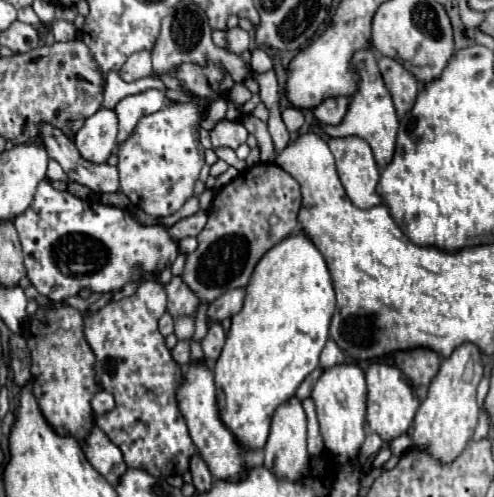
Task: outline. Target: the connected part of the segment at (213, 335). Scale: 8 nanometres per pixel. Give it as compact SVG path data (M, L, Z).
M211 324L211 326L209 326L209 332L207 332L207 336L205 336L205 340L201 342L203 352L205 352L205 358L211 360L211 362L215 362L215 360L219 358L219 354L221 354L221 348L223 348L225 340L226 334L223 332L221 324Z

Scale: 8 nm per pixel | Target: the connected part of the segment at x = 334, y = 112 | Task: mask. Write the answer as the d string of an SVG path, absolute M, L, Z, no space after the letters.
M337 96L337 98L329 98L325 102L321 102L313 112L315 112L315 118L323 124L341 124L341 120L345 118L345 112L349 108L349 98L347 96Z

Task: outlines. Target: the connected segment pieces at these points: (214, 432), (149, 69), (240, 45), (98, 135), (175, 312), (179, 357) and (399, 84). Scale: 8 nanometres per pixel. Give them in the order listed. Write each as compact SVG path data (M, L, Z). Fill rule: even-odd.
M189 364L185 370L185 378L179 386L177 392L179 408L187 420L187 428L191 434L193 444L197 446L199 454L207 462L211 474L217 480L237 480L241 476L241 468L245 468L243 460L243 444L233 436L233 432L223 424L219 416L219 406L217 406L217 392L215 392L215 382L213 382L213 372L207 366L201 364Z
M143 50L143 52L135 52L133 56L127 58L127 62L121 66L119 76L125 82L133 82L145 76L153 76L153 66L151 66L151 52Z
M239 26L237 28L231 28L227 30L227 36L225 36L227 44L225 44L225 50L227 52L233 52L237 56L241 56L243 52L247 52L251 48L251 38L245 30L241 30Z
M101 108L89 116L75 136L75 146L81 156L91 162L107 162L117 146L117 114L111 108Z
M173 278L169 286L165 286L167 292L167 310L171 316L191 316L199 308L199 298L193 290L189 290L181 278Z
M179 340L177 346L171 350L177 364L187 366L191 362L191 348L189 346L191 346L191 340Z
M383 56L379 58L377 66L383 76L385 88L393 98L397 118L401 120L409 112L409 108L413 108L413 100L417 98L417 92L419 92L419 82L397 60Z

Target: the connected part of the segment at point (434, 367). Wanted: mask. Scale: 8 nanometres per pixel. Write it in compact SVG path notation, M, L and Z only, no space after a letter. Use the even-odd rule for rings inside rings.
M409 350L395 354L395 366L405 372L407 380L413 384L413 390L419 400L425 400L433 376L439 372L441 358L433 350Z

